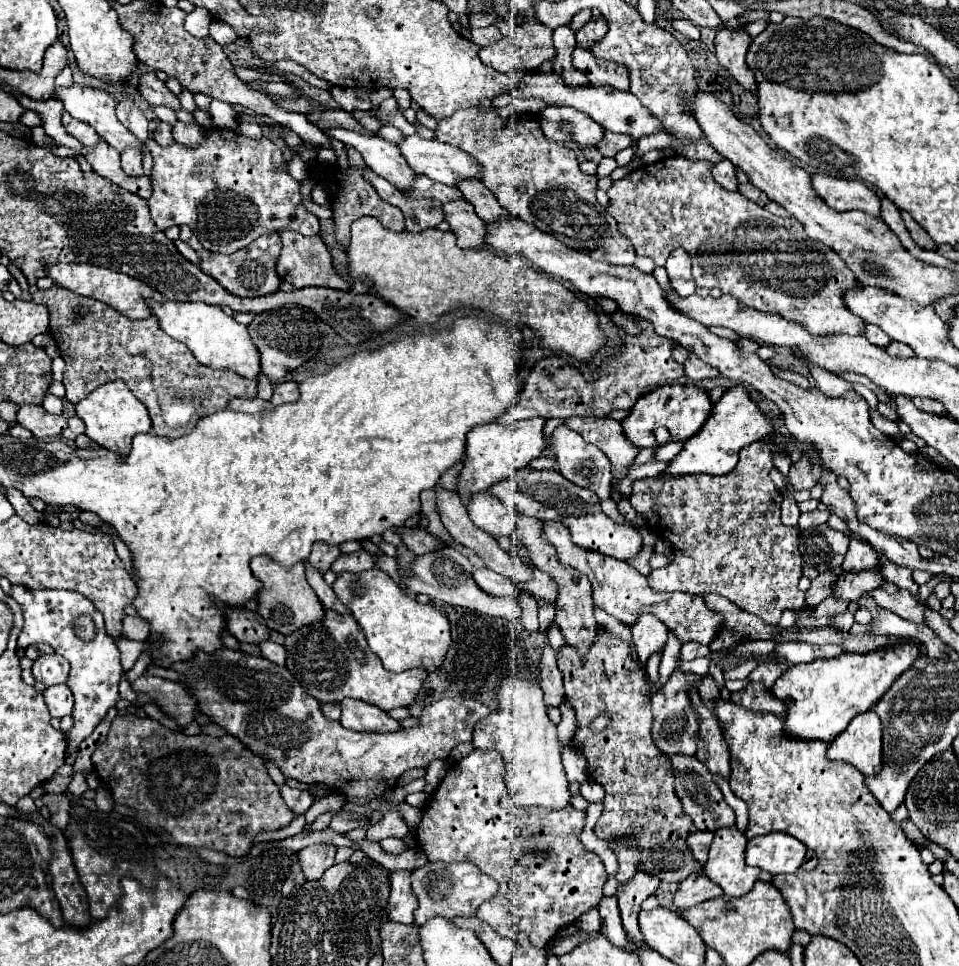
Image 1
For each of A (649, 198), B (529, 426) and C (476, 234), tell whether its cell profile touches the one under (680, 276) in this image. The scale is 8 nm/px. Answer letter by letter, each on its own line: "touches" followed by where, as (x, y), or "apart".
A: touches (690, 261)
B: apart
C: apart

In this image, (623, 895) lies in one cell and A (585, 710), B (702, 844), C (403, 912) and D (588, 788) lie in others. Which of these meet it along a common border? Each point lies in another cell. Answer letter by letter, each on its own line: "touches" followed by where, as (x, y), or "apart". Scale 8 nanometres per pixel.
A: touches (650, 874)
B: apart
C: apart
D: apart

